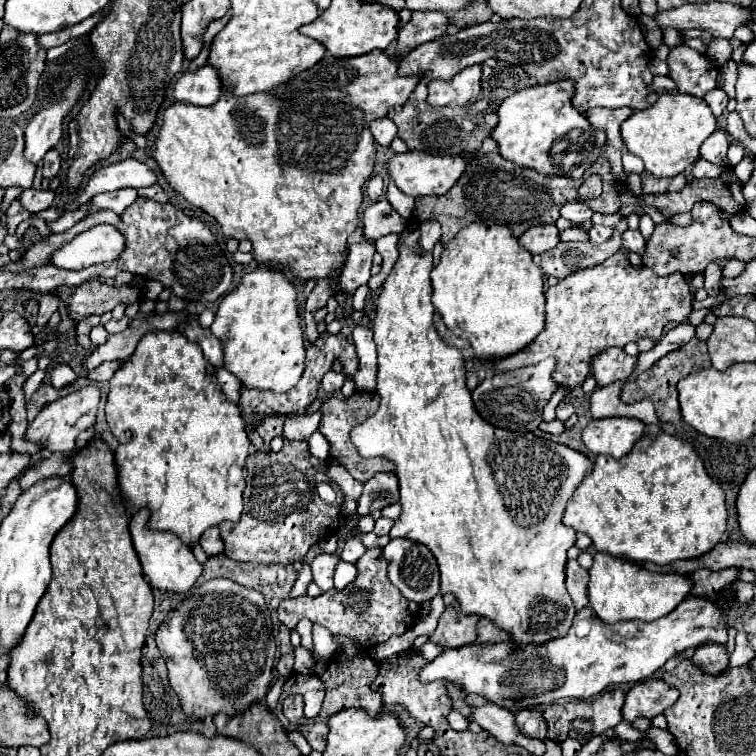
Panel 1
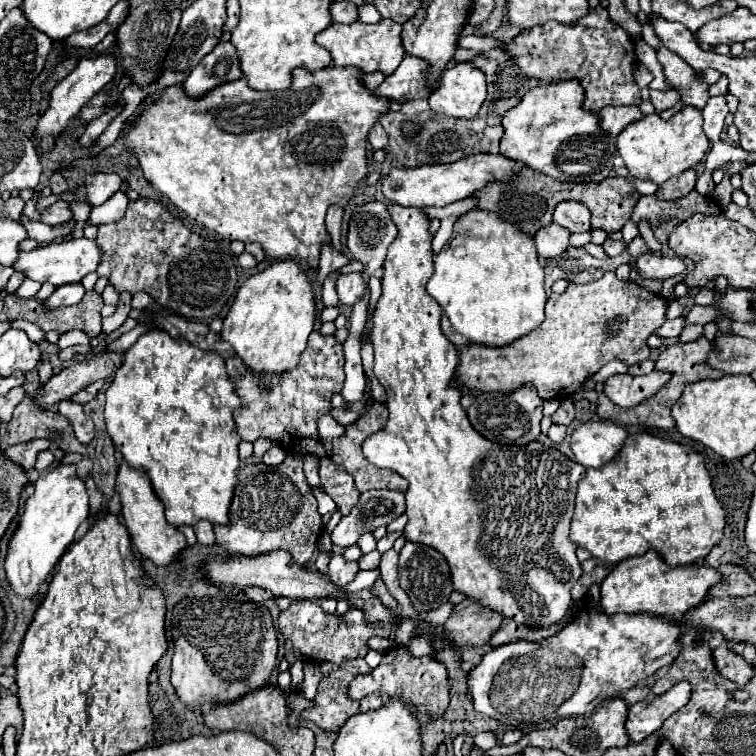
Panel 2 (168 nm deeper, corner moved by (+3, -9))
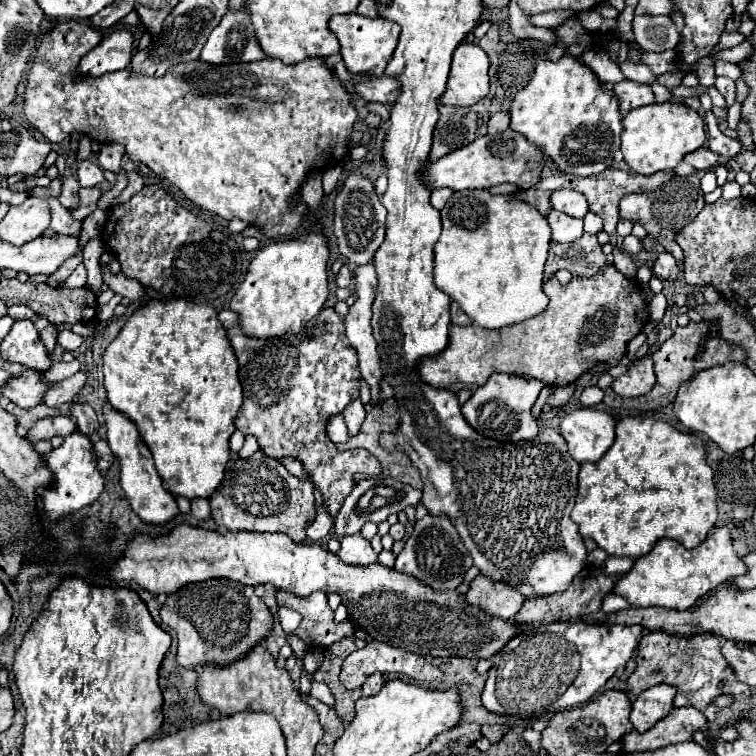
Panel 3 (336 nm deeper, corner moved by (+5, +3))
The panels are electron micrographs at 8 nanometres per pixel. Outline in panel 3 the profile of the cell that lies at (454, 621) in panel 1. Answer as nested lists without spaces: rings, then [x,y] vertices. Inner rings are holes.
[[[476,576],[470,584],[470,590],[466,594],[466,600],[470,604],[476,604],[484,608],[492,616],[500,616],[504,620],[510,620],[512,616],[518,614],[526,598],[510,588],[504,582],[494,582],[488,576]]]

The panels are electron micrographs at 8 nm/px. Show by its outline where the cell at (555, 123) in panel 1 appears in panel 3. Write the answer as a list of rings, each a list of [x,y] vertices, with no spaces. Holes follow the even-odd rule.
[[[562,56],[560,60],[542,60],[532,80],[526,88],[522,88],[510,108],[510,128],[520,132],[532,144],[540,144],[544,154],[548,154],[562,172],[576,174],[576,176],[596,176],[612,166],[614,152],[620,148],[620,134],[622,134],[622,116],[620,116],[620,102],[614,90],[604,90],[598,76],[586,66],[580,58]]]

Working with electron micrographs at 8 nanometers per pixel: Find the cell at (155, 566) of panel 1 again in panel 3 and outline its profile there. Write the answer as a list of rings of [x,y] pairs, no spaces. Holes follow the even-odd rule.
[[[108,402],[104,404],[102,412],[104,412],[104,418],[106,418],[110,448],[120,460],[120,468],[122,468],[120,470],[120,484],[126,492],[126,498],[128,498],[132,510],[148,524],[164,524],[164,522],[172,520],[178,514],[176,500],[174,500],[172,494],[168,494],[162,488],[162,480],[160,480],[160,476],[154,468],[154,458],[152,458],[148,446],[144,444],[144,440],[140,438],[136,424],[128,416],[122,416],[122,412],[112,408]]]

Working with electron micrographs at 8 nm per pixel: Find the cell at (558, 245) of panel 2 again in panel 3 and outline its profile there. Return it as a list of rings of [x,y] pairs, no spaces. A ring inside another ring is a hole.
[[[550,210],[548,212],[548,222],[552,226],[552,242],[574,242],[584,234],[582,220],[572,218],[564,212]]]

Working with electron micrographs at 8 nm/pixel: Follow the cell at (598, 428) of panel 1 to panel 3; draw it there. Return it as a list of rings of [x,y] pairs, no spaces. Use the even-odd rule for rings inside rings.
[[[580,408],[562,418],[560,434],[578,464],[598,462],[614,442],[614,426],[616,422],[606,412]]]

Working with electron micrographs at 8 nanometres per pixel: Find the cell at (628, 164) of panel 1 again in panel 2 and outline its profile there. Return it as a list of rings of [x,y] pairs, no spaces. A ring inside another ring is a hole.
[[[630,176],[628,178],[630,182],[632,182],[632,186],[636,188],[636,190],[641,195],[653,195],[657,189],[659,189],[659,186],[656,186],[654,182],[650,182],[650,180],[642,180],[642,178],[634,178],[634,176]]]

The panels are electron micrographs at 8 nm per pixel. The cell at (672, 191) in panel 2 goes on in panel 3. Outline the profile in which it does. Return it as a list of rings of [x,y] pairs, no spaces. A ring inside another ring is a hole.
[[[702,146],[696,152],[684,156],[684,160],[688,164],[692,164],[692,168],[696,168],[696,170],[708,170],[710,172],[710,170],[714,170],[714,164],[718,164],[718,154],[714,154],[710,148]]]

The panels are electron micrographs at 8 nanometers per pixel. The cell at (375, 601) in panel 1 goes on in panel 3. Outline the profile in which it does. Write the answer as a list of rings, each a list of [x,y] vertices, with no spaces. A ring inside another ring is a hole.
[[[278,590],[276,600],[278,604],[284,604],[290,610],[296,610],[302,614],[302,622],[296,628],[296,636],[310,646],[326,648],[338,642],[340,638],[354,634],[354,628],[350,626],[350,622],[342,622],[342,624],[334,622],[334,612],[330,610],[328,598],[324,592],[312,592],[310,596],[300,598],[296,594]]]

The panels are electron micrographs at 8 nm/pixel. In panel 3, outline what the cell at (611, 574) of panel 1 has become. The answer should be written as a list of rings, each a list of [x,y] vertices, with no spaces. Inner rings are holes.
[[[718,526],[700,546],[692,550],[686,550],[680,542],[670,538],[656,542],[654,550],[648,556],[638,558],[634,568],[616,582],[614,594],[626,596],[636,608],[658,606],[672,610],[690,610],[706,592],[746,572],[748,568],[744,560],[734,552],[730,530]]]

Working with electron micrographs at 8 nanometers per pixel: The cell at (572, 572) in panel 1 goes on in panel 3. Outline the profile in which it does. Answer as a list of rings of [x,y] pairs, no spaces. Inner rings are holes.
[[[610,556],[602,568],[604,568],[604,572],[624,574],[624,572],[628,572],[628,570],[632,568],[632,564],[634,564],[632,558],[612,558],[612,556]]]

